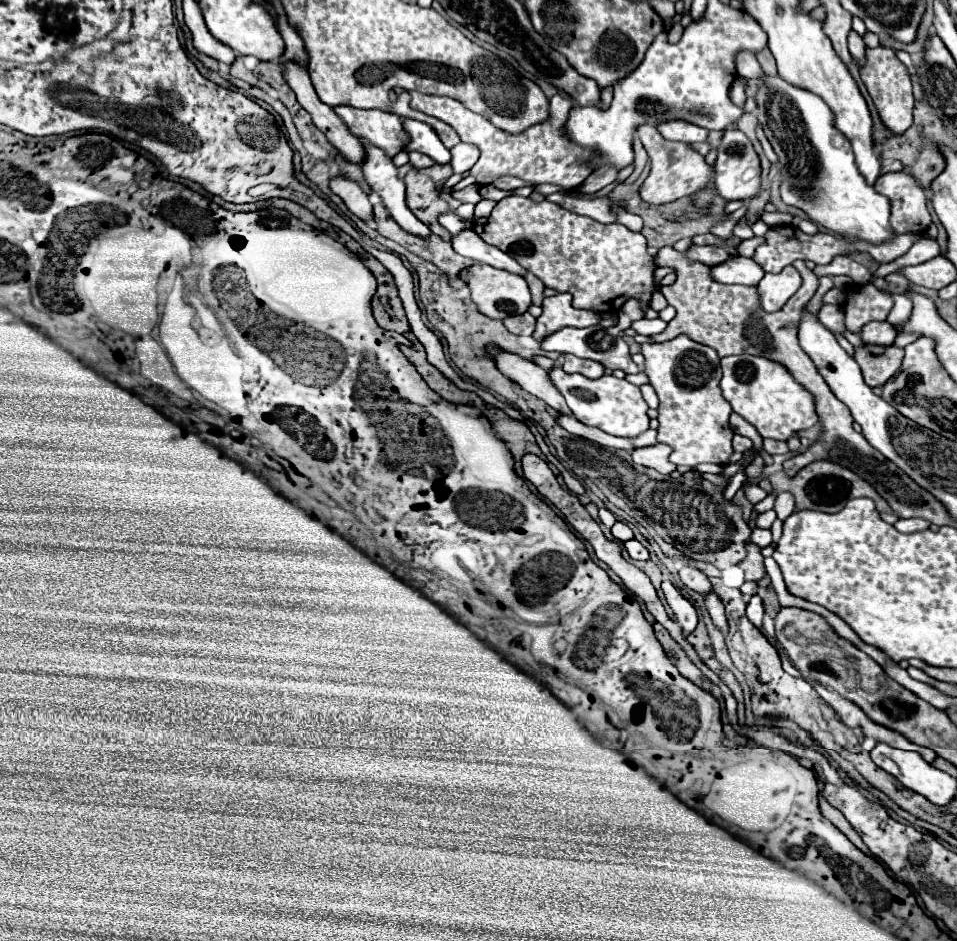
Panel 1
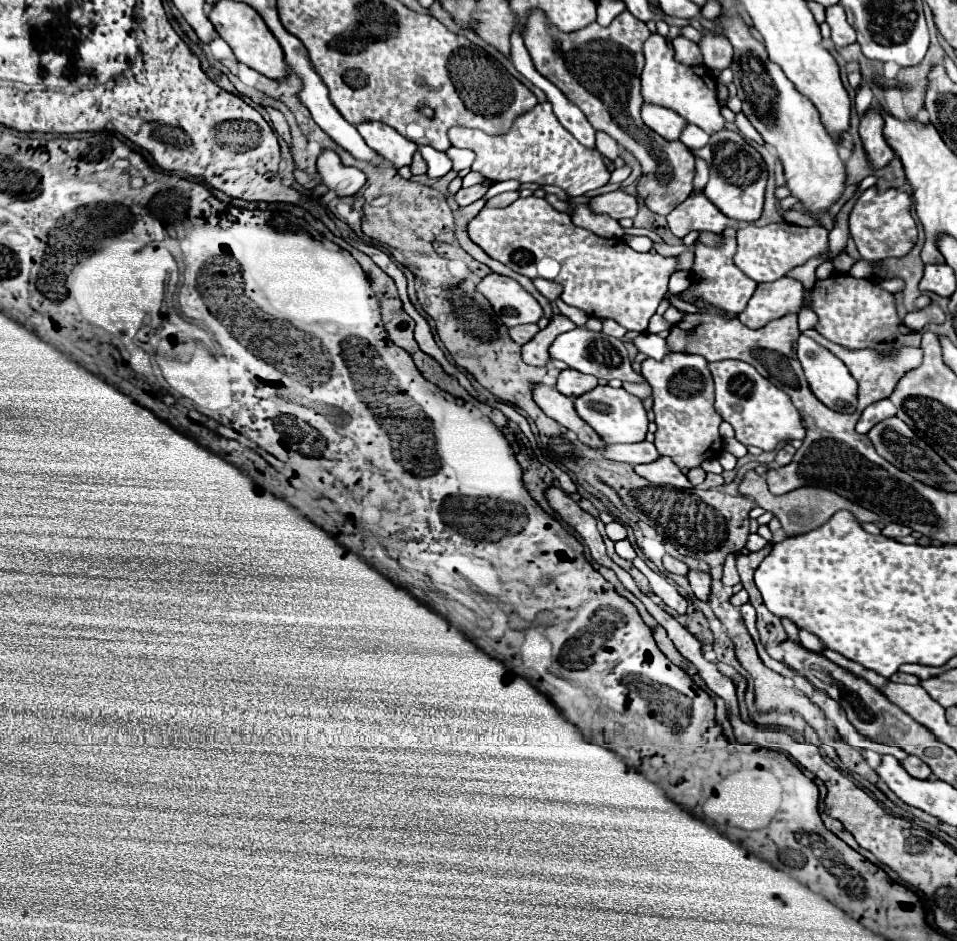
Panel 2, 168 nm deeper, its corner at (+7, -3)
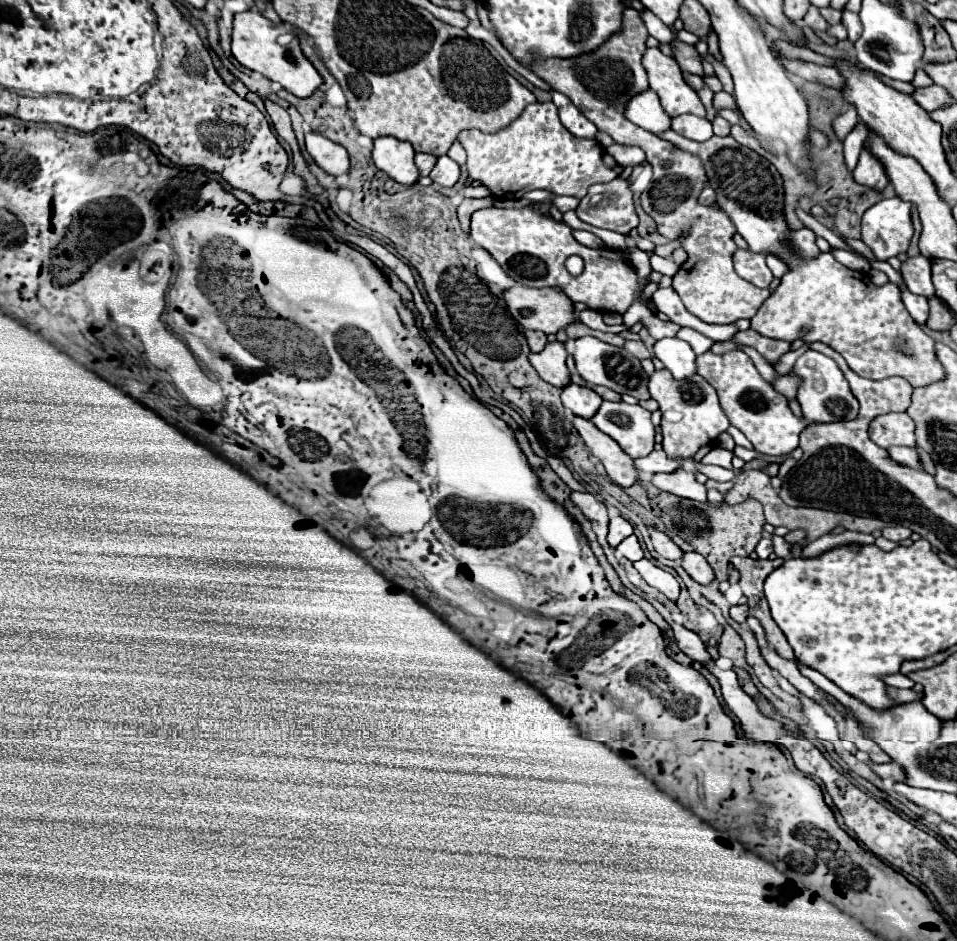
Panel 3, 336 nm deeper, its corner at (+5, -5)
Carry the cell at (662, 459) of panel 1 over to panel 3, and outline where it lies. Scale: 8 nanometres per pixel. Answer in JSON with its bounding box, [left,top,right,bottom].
[651,468,707,502]

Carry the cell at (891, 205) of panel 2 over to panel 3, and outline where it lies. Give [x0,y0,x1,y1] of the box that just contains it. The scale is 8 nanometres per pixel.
[861,196,913,260]

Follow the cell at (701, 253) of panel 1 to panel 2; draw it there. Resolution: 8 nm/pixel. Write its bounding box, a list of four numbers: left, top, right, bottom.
[469,198,677,332]

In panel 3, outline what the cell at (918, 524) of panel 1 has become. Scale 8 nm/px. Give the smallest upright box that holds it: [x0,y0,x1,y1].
[883,526,911,542]

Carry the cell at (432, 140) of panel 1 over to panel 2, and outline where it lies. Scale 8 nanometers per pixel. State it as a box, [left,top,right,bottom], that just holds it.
[419,146,451,178]

